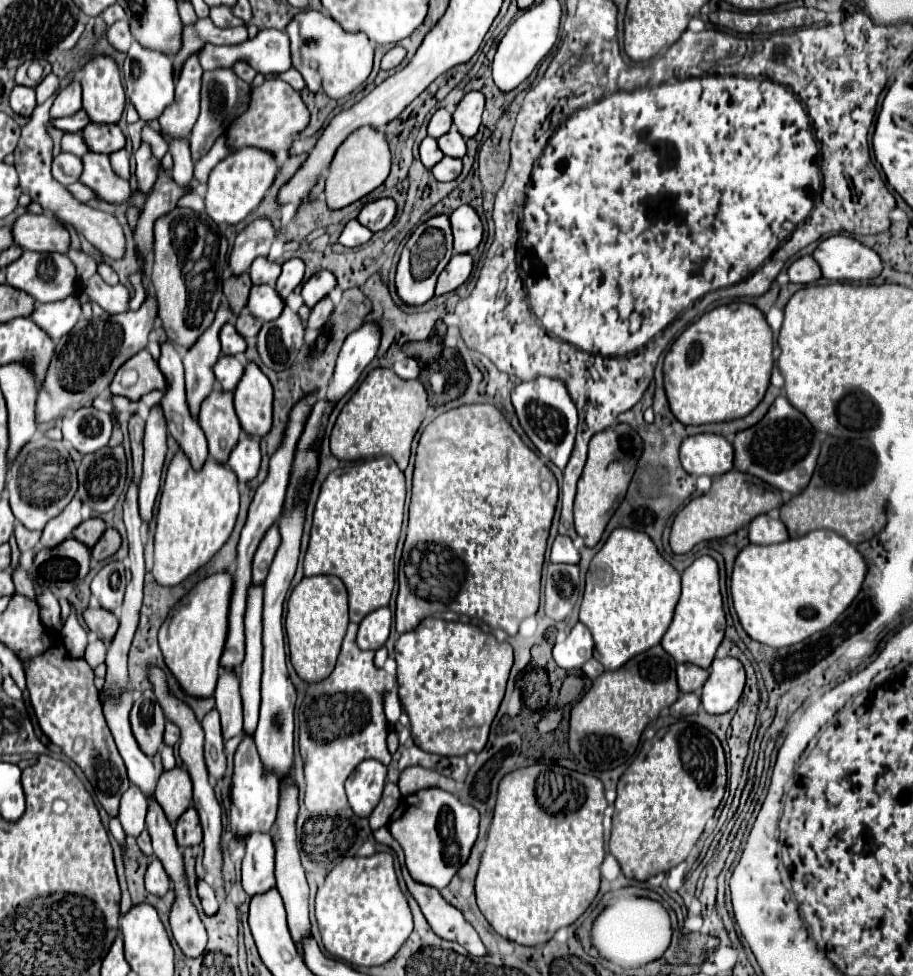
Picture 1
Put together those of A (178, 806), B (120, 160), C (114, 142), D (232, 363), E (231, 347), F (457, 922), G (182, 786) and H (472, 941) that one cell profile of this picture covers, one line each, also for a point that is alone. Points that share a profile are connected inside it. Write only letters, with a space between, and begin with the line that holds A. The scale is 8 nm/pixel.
A G
B
C
D
E
F H

